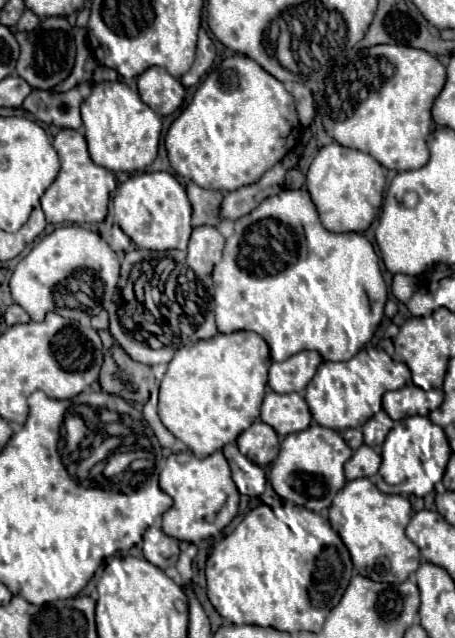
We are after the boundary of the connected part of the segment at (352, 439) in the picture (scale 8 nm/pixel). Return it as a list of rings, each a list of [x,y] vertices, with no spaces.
[[[345,430],[345,432],[341,432],[341,436],[345,438],[345,442],[349,444],[351,450],[357,450],[357,448],[363,444],[363,434],[361,434],[361,430]]]

